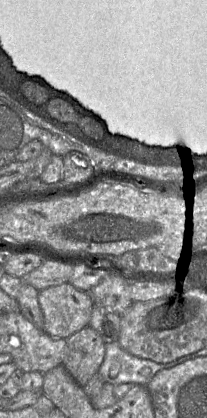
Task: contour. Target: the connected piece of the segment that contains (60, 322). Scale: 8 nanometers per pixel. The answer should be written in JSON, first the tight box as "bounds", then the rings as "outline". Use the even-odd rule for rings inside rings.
{"bounds":[38,282,96,339],"outline":[[[66,282],[39,291],[38,301],[44,316],[43,331],[53,338],[67,339],[89,325],[91,314],[96,307],[88,292],[75,288]]]}

